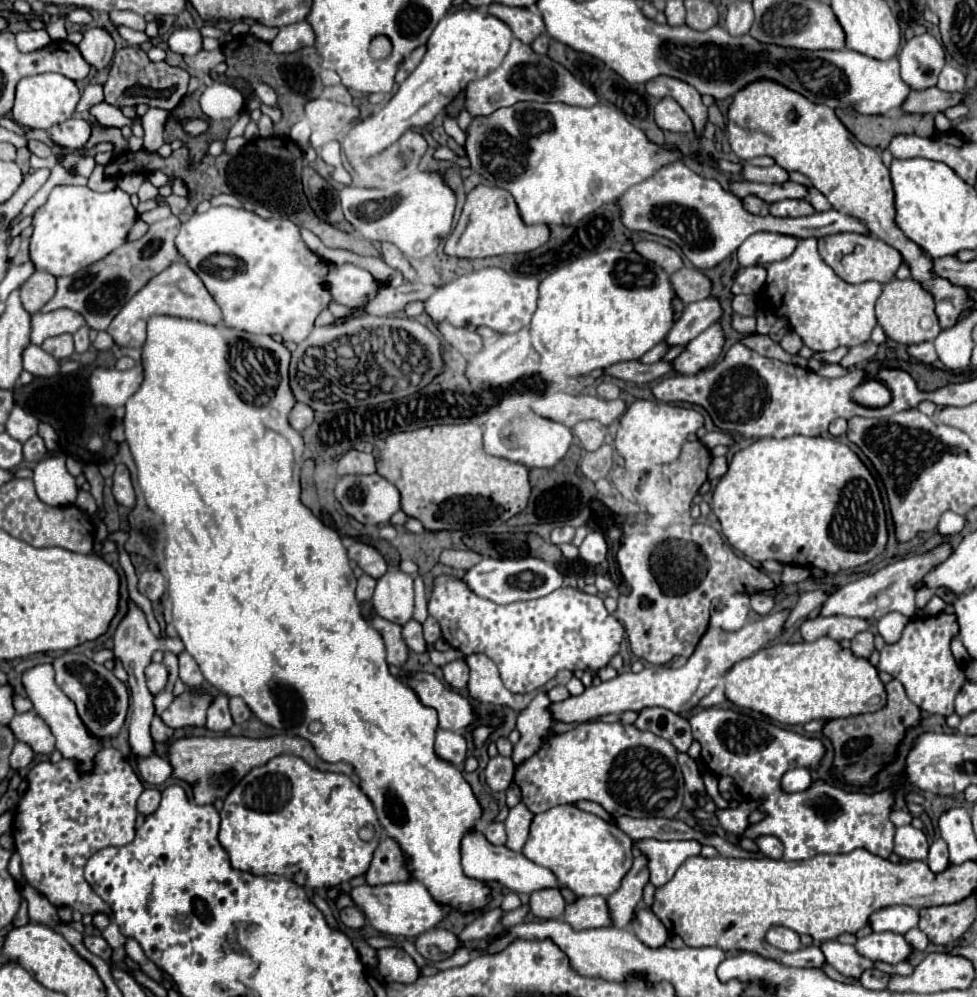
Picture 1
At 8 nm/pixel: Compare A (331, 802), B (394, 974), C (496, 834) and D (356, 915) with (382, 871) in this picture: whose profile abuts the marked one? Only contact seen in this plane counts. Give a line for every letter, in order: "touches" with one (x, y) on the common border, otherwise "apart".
A: touches (373, 855)
B: apart
C: apart
D: apart

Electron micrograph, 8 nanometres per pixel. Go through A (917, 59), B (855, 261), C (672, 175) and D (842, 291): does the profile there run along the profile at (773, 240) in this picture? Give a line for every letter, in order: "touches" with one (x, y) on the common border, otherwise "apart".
A: apart
B: apart
C: touches (765, 231)
D: touches (785, 257)

